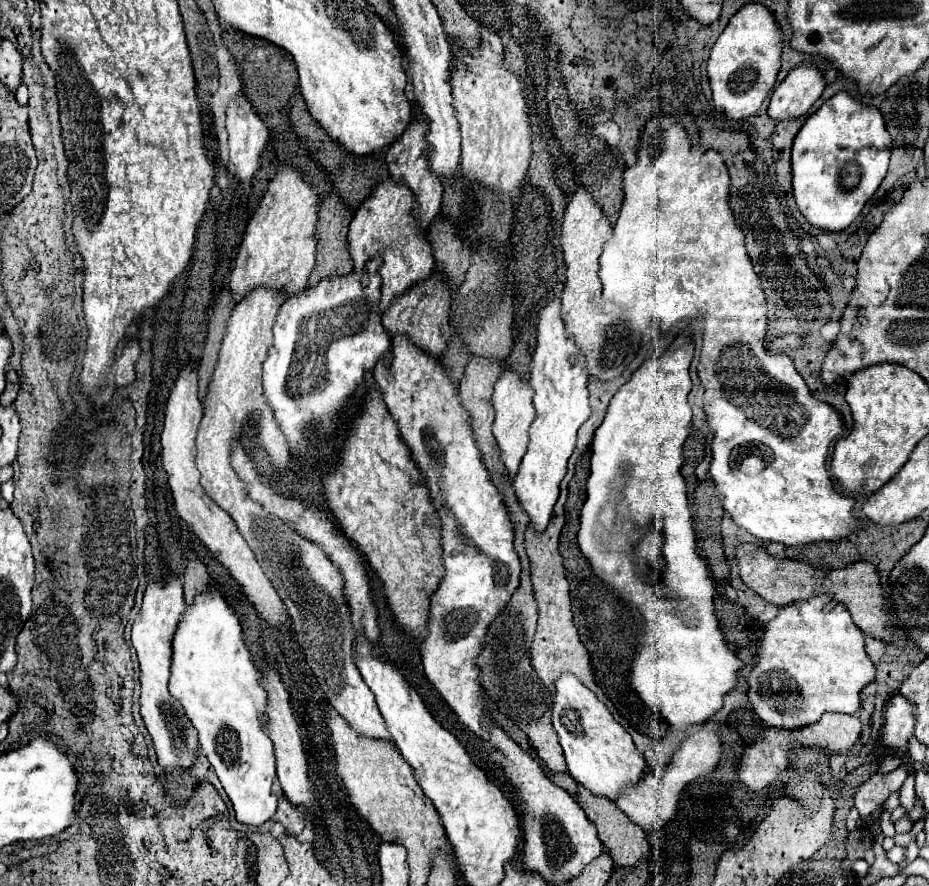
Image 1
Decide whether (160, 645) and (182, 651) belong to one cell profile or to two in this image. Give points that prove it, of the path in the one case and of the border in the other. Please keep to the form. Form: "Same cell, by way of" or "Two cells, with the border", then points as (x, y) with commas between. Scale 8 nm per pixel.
Two cells, with the border (186, 605), (178, 625), (176, 637), (173, 638), (171, 677), (168, 681), (168, 689), (178, 700), (178, 703), (183, 705), (189, 720), (197, 730)

